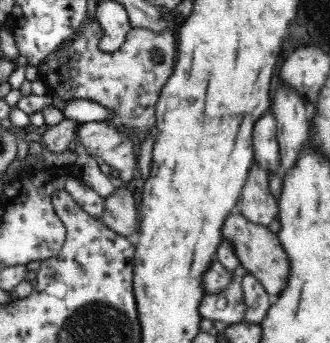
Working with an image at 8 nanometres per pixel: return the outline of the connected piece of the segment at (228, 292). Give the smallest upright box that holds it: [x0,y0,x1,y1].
[198,264,247,325]

